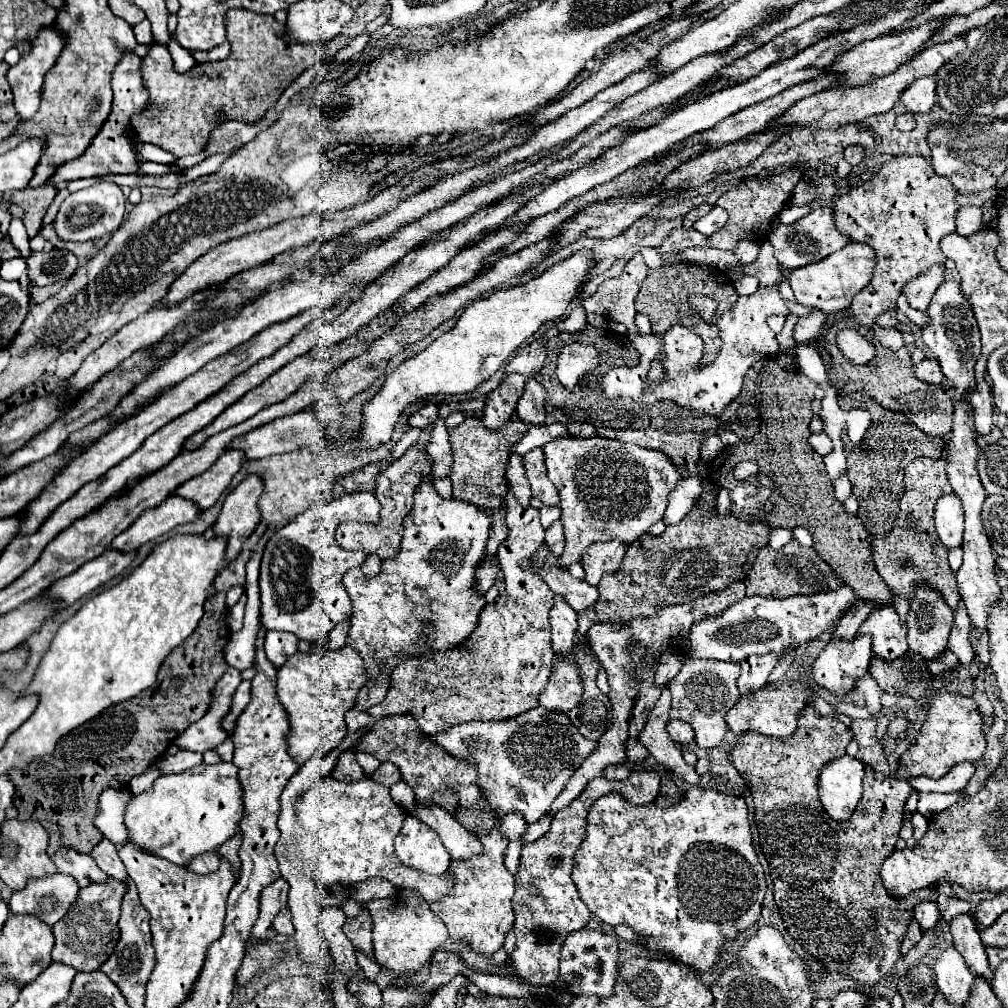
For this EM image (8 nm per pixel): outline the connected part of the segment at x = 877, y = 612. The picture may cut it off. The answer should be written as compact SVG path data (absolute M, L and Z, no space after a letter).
M893 606L875 608L861 624L857 634L871 634L873 654L887 662L907 652L907 630L901 626L901 620Z

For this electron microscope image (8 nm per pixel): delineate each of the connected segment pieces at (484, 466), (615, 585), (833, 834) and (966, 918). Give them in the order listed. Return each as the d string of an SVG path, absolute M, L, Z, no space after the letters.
M467 416L463 424L449 430L449 442L453 448L453 468L451 468L451 482L453 482L453 498L465 500L469 504L475 504L483 510L487 510L493 518L491 522L491 534L485 546L485 560L493 558L499 550L499 546L505 542L505 536L509 534L509 528L505 524L507 508L507 480L505 480L505 466L511 456L511 448L525 436L529 430L529 422L521 422L519 418L511 418L501 426L501 430L489 430L479 416Z
M693 506L679 524L667 526L661 536L645 534L627 546L621 570L607 574L597 584L597 604L578 613L577 634L585 636L593 622L629 622L635 616L651 616L657 608L693 602L735 580L745 580L769 534L771 530L763 522L743 522L731 514L719 516Z
M805 708L799 716L799 726L793 738L781 740L757 732L747 732L733 746L731 760L739 774L745 778L755 802L755 824L759 828L761 852L769 862L775 902L779 906L779 914L787 932L825 970L833 974L845 974L861 986L873 986L899 960L899 946L913 918L915 904L919 904L921 900L935 900L937 894L931 890L917 890L917 902L901 902L899 898L889 896L879 878L881 864L893 852L893 846L899 838L899 830L903 824L903 806L913 790L909 782L895 780L891 776L879 782L873 776L873 768L869 768L863 782L863 798L859 800L853 816L849 818L849 822L853 824L831 820L819 804L821 800L817 794L817 774L821 772L821 766L825 766L837 756L843 756L851 740L853 732L843 722L835 718L817 716L813 708Z
M957 914L951 920L949 930L953 934L953 944L961 952L961 956L965 958L967 966L973 972L977 972L979 976L985 976L987 980L991 980L993 970L989 968L985 946L983 946L981 938L979 938L979 932L977 932L975 922L971 920L971 916L969 914Z

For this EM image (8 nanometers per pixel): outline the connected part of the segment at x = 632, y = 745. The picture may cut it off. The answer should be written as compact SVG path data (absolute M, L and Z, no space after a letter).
M635 738L627 740L627 750L625 752L627 752L627 760L629 762L637 762L637 760L643 760L643 758L649 756L647 748L639 740L635 740Z

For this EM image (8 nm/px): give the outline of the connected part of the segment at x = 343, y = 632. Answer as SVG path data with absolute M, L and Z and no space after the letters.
M349 620L339 622L331 632L329 632L329 640L325 644L329 644L329 650L339 650L347 644L347 634L349 634Z

